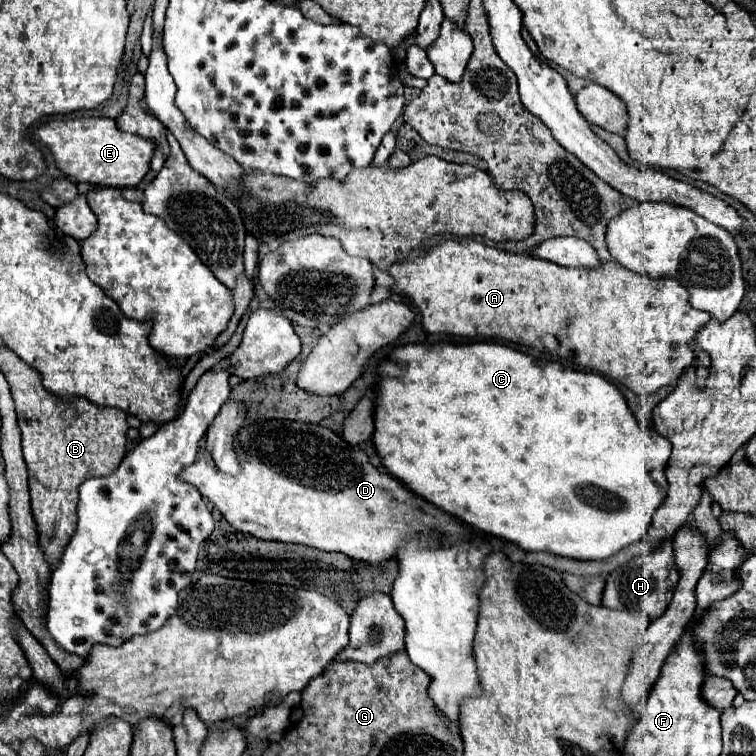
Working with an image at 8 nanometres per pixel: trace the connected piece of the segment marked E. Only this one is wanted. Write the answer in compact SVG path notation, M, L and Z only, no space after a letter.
M69 118L51 120L37 128L35 138L49 146L59 170L75 178L75 182L87 182L93 186L131 188L137 186L149 172L155 144L141 136L119 130L113 118Z

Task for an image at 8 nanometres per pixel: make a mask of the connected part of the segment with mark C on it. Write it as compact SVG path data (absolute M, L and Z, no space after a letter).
M439 342L433 346L405 344L395 348L391 352L391 358L379 364L377 372L379 384L373 444L377 448L381 464L415 496L431 502L433 506L445 510L455 518L461 518L479 532L515 542L527 552L551 552L555 556L575 560L605 560L617 554L621 548L639 542L645 536L653 512L661 506L663 498L667 496L665 468L671 455L671 443L657 432L641 430L639 422L627 408L623 394L601 374L579 372L558 362L543 363L511 346L497 342Z

